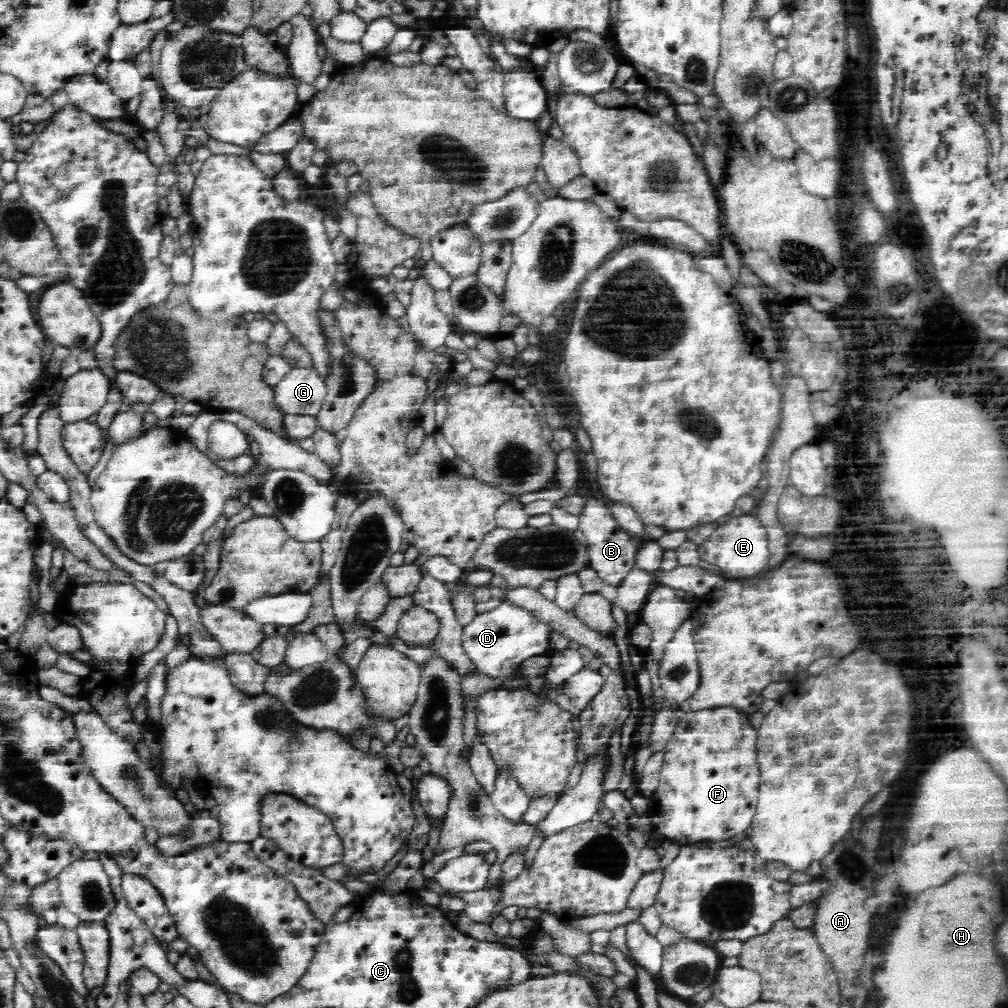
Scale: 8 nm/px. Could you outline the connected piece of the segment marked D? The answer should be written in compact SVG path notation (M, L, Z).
M500 602L498 608L490 612L477 614L470 624L463 626L461 646L465 655L476 665L478 672L499 681L510 681L520 679L520 666L524 660L534 656L548 656L553 653L548 643L552 630L530 612Z

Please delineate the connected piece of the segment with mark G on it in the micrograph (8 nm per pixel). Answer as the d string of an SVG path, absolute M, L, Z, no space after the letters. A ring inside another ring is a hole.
M293 368L273 391L282 414L316 417L326 398L324 379L308 368Z

